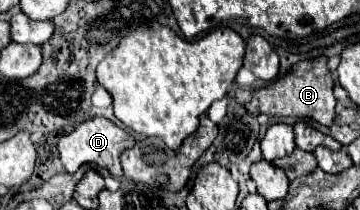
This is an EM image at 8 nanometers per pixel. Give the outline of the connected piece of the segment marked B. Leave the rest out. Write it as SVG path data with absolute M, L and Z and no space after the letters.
M317 57L309 61L299 61L291 67L291 71L269 83L267 87L255 89L251 93L251 101L245 103L251 115L271 115L271 117L309 117L319 121L321 125L331 125L335 119L335 97L333 97L333 75L327 69L327 57Z

